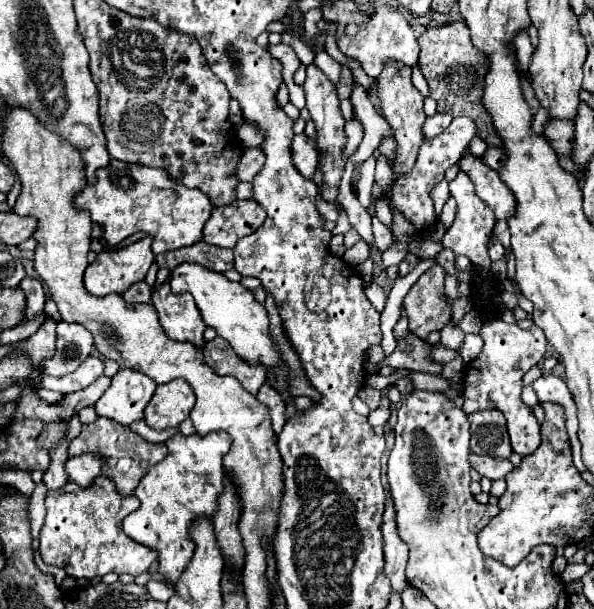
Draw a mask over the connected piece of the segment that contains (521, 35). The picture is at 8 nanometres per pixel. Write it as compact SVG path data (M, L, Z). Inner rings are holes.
M520 31L514 38L513 43L516 48L516 57L519 62L519 68L524 72L528 72L528 80L532 82L529 74L529 64L531 55L534 50L527 31Z

